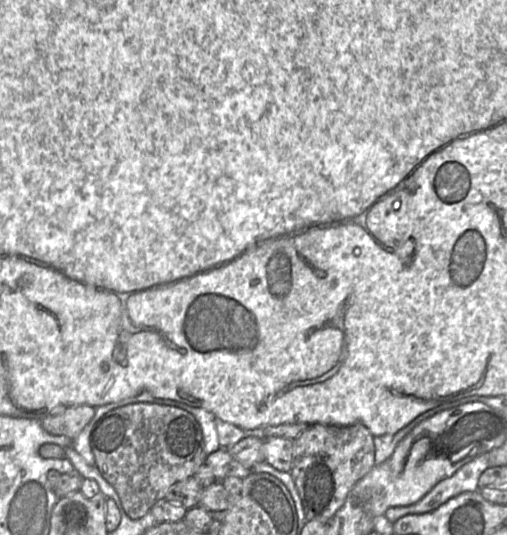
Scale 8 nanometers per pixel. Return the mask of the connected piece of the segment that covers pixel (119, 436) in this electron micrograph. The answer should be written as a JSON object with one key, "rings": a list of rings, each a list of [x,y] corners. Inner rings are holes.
{"rings":[[[152,403],[128,404],[106,413],[91,434],[91,449],[101,476],[114,488],[125,513],[132,519],[144,517],[172,485],[193,477],[207,457],[200,424],[192,414]]]}

